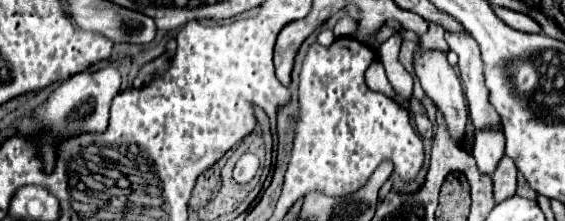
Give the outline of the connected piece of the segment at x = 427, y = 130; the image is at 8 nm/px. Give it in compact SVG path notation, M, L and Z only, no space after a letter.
M417 114L415 116L415 124L417 124L417 130L423 138L433 138L433 126L431 126L431 122L429 122L427 116Z

